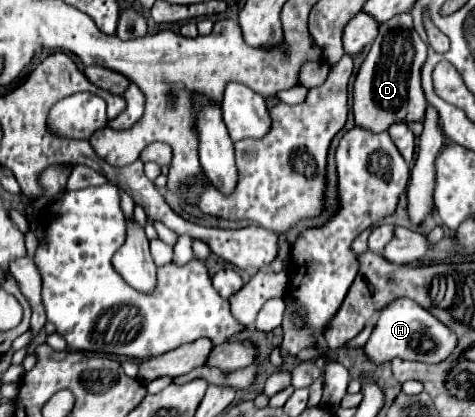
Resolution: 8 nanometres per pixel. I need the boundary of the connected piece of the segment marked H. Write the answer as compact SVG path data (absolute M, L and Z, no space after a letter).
M395 299L393 303L389 303L379 311L377 325L367 345L363 347L363 353L373 365L389 363L395 357L401 357L407 361L439 363L453 351L455 345L457 345L455 333L447 329L439 319L435 319L429 311L425 311L421 305L417 305L411 299Z

